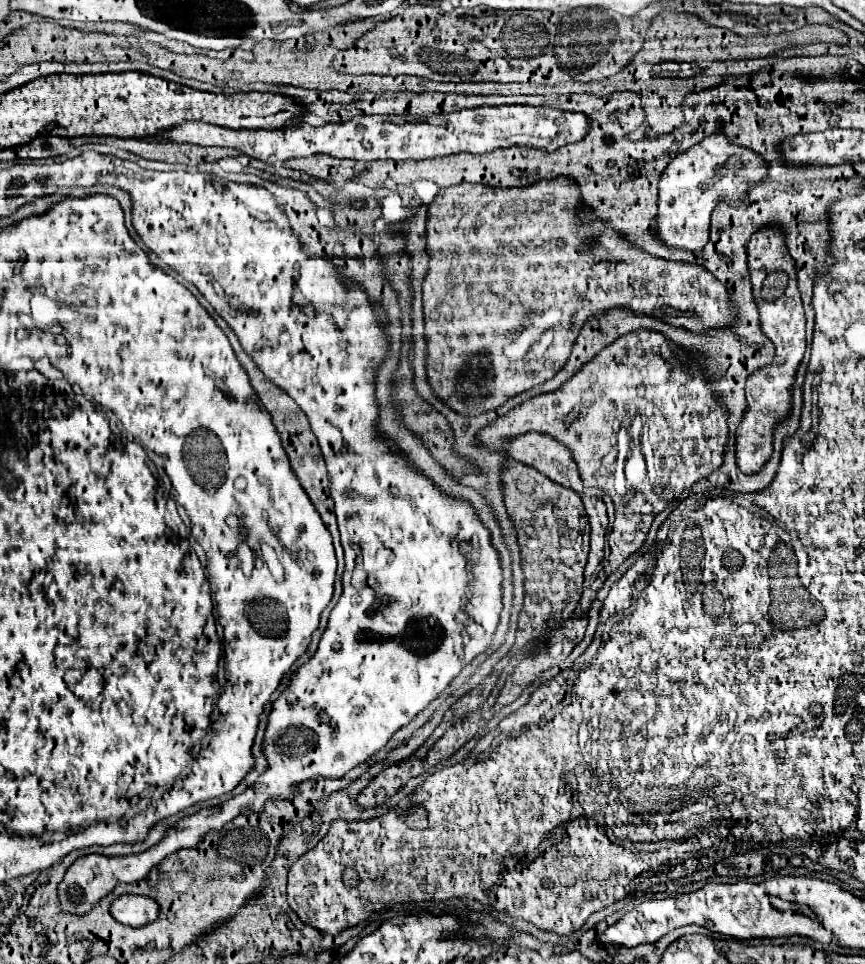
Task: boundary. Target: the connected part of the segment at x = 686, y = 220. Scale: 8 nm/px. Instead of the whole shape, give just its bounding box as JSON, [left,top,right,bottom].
[653,136,748,252]

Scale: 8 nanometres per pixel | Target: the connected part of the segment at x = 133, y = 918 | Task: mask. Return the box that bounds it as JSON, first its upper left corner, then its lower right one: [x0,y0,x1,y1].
[111,894,157,926]

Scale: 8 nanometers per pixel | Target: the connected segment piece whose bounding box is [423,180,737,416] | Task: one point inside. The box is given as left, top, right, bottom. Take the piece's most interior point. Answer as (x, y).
(536, 270)

